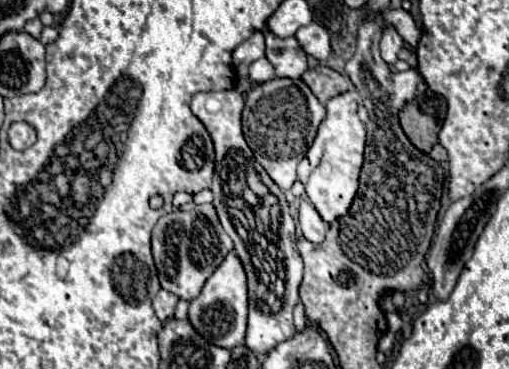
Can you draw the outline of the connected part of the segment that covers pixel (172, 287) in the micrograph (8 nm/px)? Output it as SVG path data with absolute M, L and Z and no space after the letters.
M212 204L194 206L190 212L164 214L152 230L152 254L158 268L158 278L164 290L190 302L196 298L212 272L230 254L232 240L224 232Z

